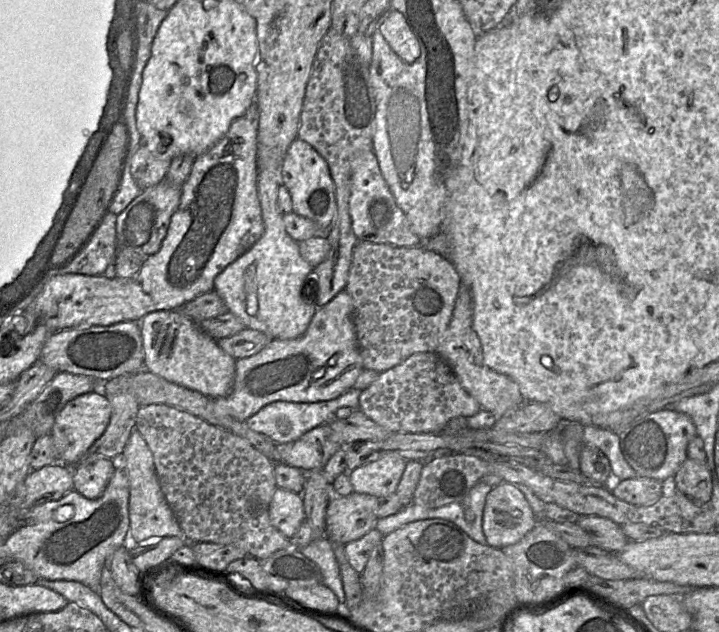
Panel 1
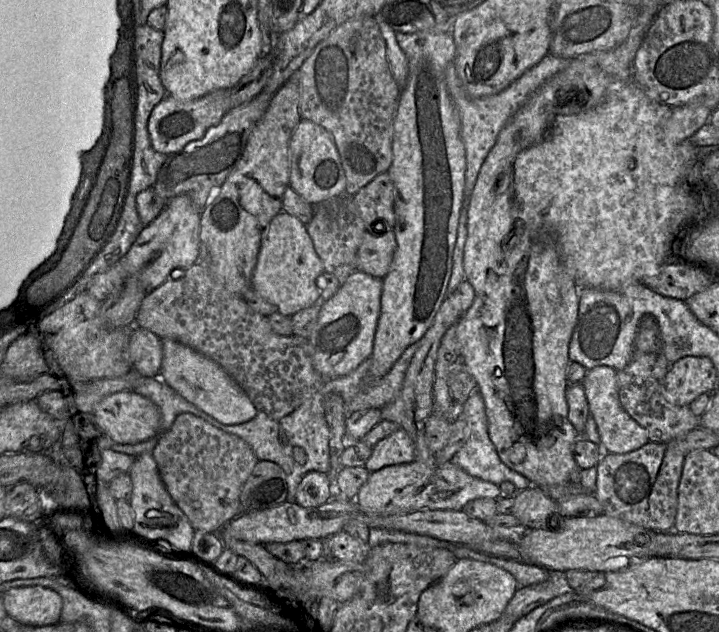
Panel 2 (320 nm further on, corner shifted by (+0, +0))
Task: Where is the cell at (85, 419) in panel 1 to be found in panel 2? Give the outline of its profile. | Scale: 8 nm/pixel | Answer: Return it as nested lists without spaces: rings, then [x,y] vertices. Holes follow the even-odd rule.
[[[125,390],[103,398],[95,407],[94,415],[98,425],[116,444],[137,444],[156,434],[161,423],[158,407],[148,398]]]

